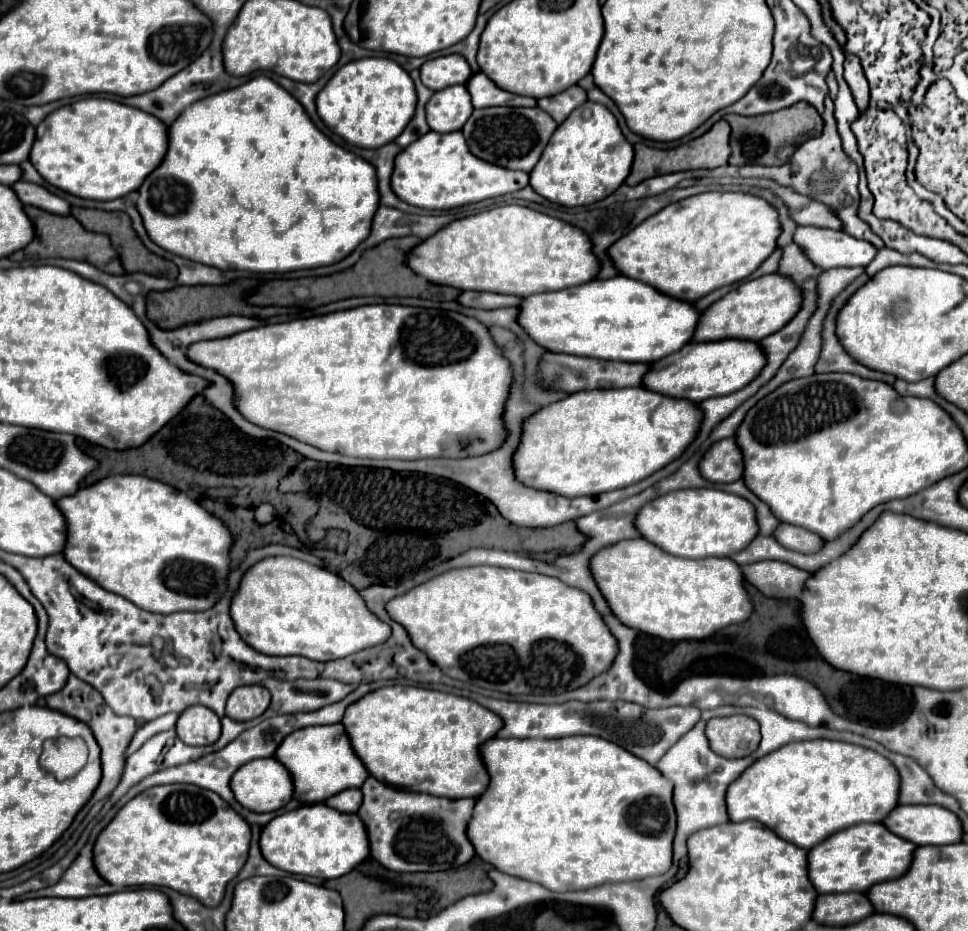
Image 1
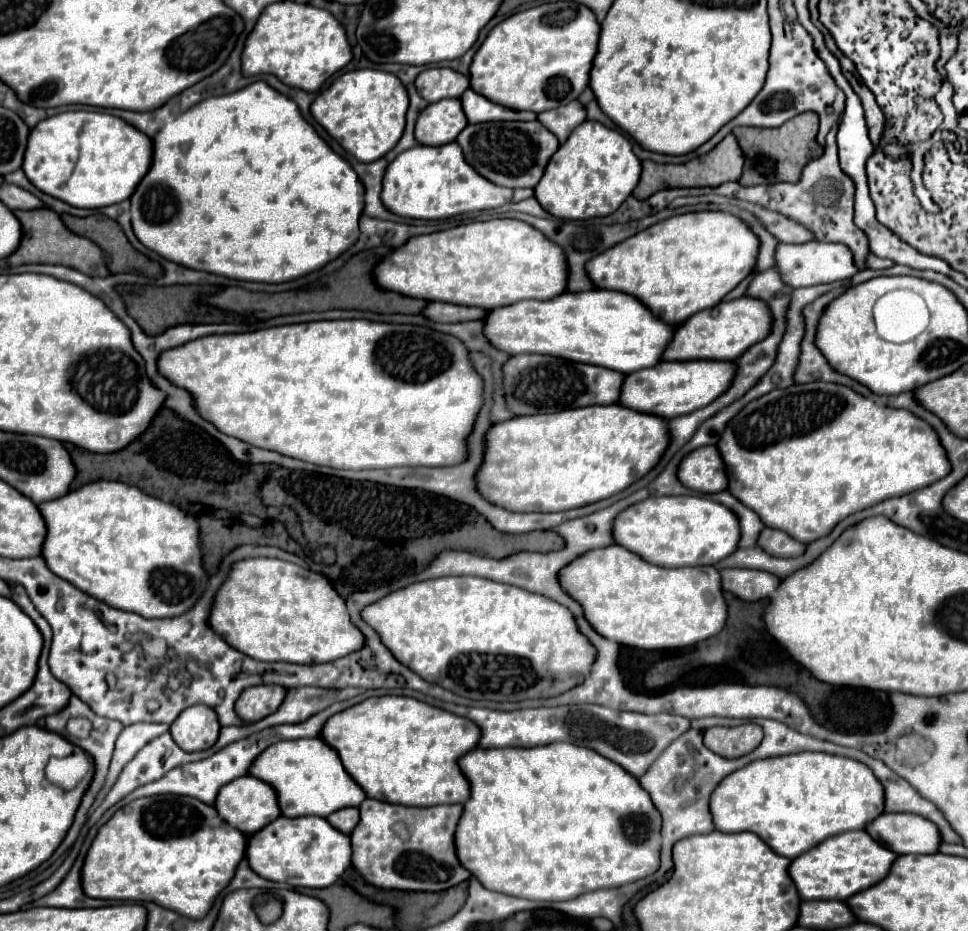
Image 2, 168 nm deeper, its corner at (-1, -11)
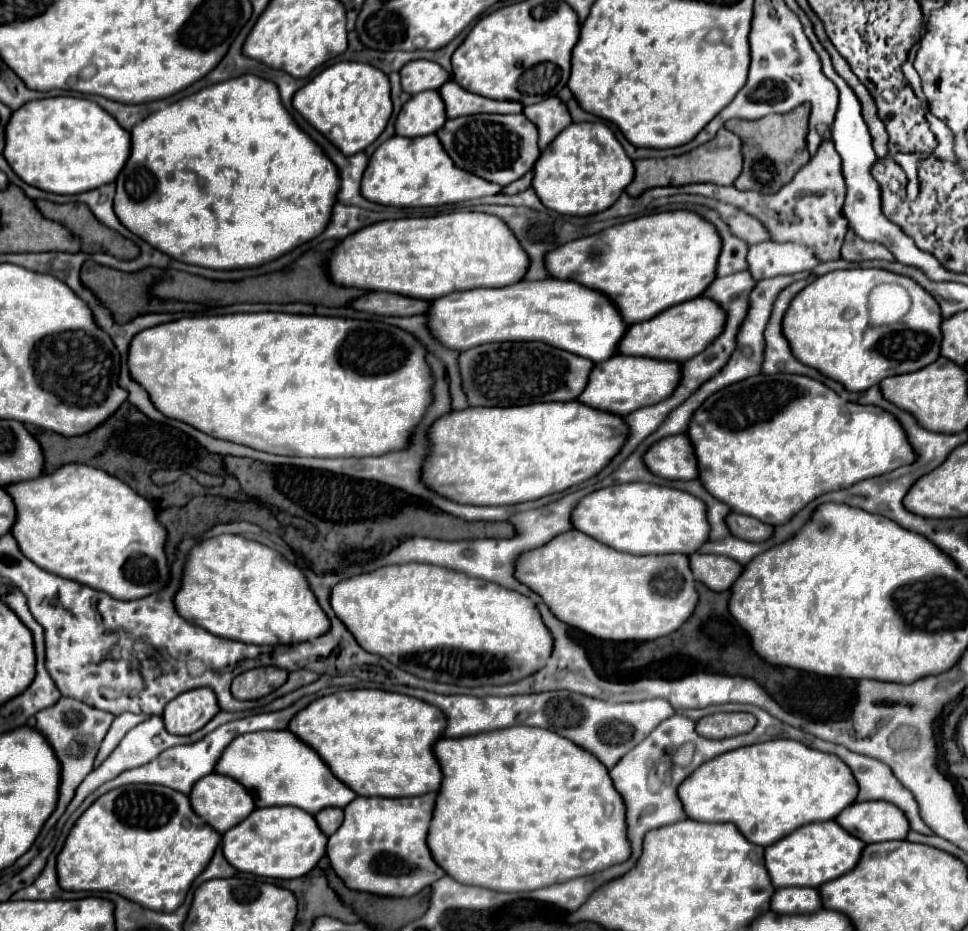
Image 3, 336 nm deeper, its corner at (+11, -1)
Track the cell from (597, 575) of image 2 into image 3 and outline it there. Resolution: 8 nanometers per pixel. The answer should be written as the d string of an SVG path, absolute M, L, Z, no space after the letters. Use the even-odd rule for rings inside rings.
M568 531L558 535L552 543L524 555L516 563L516 577L530 589L534 589L546 605L558 615L560 621L582 629L584 633L608 639L608 641L648 641L670 635L682 627L698 605L698 593L694 589L694 577L686 555L630 555L620 553L582 531Z

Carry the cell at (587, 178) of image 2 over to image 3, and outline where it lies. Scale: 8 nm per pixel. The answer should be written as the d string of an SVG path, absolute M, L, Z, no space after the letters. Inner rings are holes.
M572 123L538 157L532 189L552 211L562 215L592 215L608 209L632 177L632 159L604 123Z

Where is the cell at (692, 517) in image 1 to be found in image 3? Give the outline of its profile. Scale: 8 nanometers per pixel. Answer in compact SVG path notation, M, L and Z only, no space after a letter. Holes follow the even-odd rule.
M616 483L586 495L572 513L574 529L632 555L696 553L710 535L704 501L694 495L654 483Z

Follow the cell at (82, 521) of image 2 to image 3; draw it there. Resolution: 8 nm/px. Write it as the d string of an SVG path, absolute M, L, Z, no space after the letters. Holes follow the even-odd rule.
M70 463L50 475L16 483L6 491L12 493L18 515L12 535L18 541L20 551L38 567L104 591L120 601L142 599L168 585L170 569L164 551L168 533L158 521L154 507L144 497L134 493L124 481L108 475L106 471Z

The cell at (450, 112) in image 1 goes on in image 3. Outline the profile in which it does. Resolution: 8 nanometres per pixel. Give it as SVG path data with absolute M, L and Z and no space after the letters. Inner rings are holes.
M438 91L414 95L396 119L396 133L402 137L420 137L436 133L446 123L446 107Z

